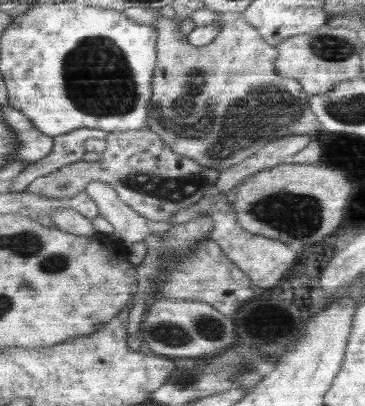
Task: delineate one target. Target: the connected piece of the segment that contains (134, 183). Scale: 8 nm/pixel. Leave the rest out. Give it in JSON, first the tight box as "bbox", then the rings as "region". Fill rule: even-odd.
{"bbox":[26,130,221,222],"region":[[[156,130],[116,131],[108,136],[108,150],[102,160],[80,161],[65,166],[57,172],[38,178],[26,190],[48,198],[74,198],[88,189],[96,180],[112,184],[122,200],[144,216],[158,222],[170,221],[182,208],[194,206],[202,198],[215,192],[221,173],[216,168],[206,168],[200,162],[178,154]]]}

